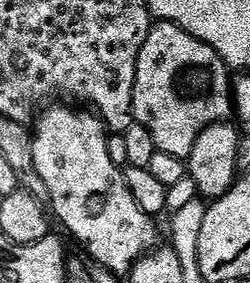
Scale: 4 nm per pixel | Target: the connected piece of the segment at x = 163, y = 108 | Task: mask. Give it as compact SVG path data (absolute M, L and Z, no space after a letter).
M159 22L152 25L149 36L137 56L137 76L133 84L131 113L138 125L149 128L149 136L153 136L156 150L169 152L169 156L186 160L191 157L193 144L197 144L197 136L201 136L205 128L228 121L232 117L232 75L228 66L221 60L221 56L217 56L217 52L213 52L209 44L197 40L172 22Z

